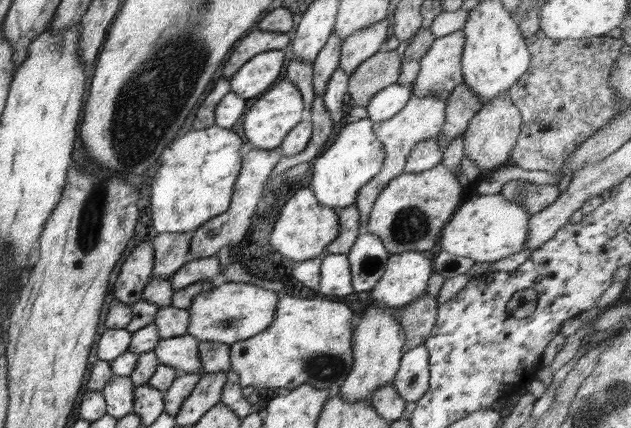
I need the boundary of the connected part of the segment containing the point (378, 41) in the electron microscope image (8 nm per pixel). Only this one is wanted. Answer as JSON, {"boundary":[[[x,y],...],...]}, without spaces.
{"boundary":[[[389,18],[362,28],[342,42],[340,66],[349,76],[366,58],[385,48]]]}

